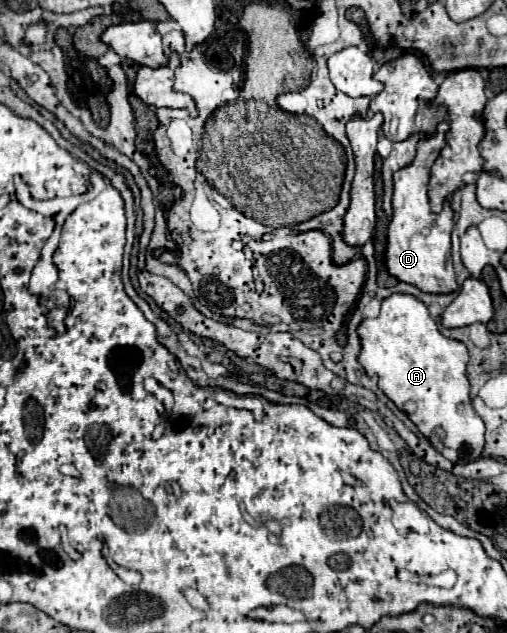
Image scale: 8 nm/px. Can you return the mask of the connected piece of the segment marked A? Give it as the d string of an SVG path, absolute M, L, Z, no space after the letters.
M391 294L383 300L381 312L373 320L363 320L359 330L361 340L361 354L359 364L365 368L367 376L379 378L379 390L385 392L385 396L399 408L405 410L411 418L411 422L419 428L419 432L427 438L431 438L435 432L439 434L439 444L433 444L447 460L455 464L473 462L483 452L483 434L485 426L483 420L475 414L469 398L469 380L465 366L469 362L467 348L451 338L445 338L435 320L429 316L429 310L423 302L409 294Z

